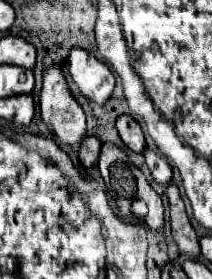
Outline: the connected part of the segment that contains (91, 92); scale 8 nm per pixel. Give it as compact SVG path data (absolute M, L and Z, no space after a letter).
M72 48L68 56L68 70L86 100L104 104L110 98L114 90L114 74L94 54L82 48Z

